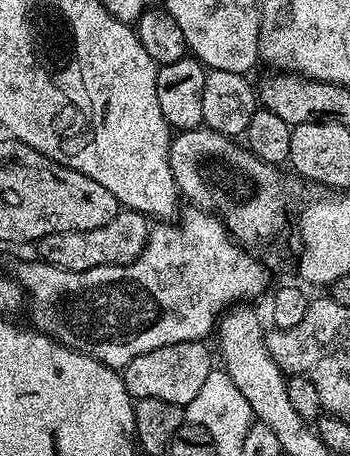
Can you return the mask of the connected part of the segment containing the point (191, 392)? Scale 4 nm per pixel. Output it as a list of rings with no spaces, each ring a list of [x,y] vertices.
[[[181,341],[165,345],[161,349],[153,349],[149,353],[141,353],[141,357],[133,357],[133,361],[129,361],[129,365],[121,371],[125,389],[132,400],[157,397],[161,401],[186,408],[187,403],[193,401],[197,393],[201,393],[201,385],[205,385],[205,377],[209,377],[213,369],[213,351],[207,345],[203,341]]]

